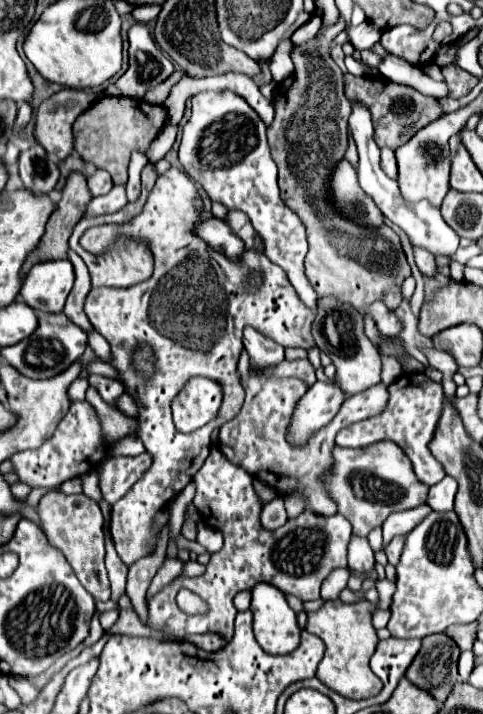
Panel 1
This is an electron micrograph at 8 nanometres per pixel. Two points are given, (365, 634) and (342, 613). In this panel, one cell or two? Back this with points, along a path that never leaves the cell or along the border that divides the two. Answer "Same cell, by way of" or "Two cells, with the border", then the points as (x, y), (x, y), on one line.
Same cell, by way of (356, 622)

